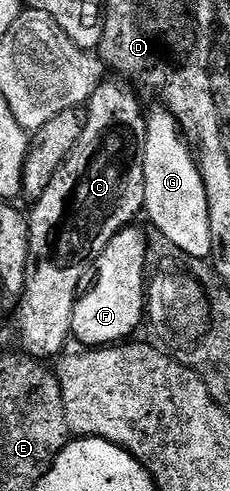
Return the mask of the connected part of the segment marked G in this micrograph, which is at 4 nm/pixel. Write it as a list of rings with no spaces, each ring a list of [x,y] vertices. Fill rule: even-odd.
[[[158,108],[146,115],[147,120],[147,143],[145,144],[145,200],[143,205],[145,207],[146,217],[151,217],[151,222],[156,226],[158,233],[164,238],[173,240],[173,244],[177,244],[177,248],[181,248],[181,252],[189,252],[189,256],[194,258],[201,258],[204,260],[211,258],[211,237],[209,236],[209,200],[205,196],[205,184],[201,180],[201,172],[199,166],[195,163],[195,155],[192,147],[188,146],[187,139],[179,129],[179,122],[176,120],[166,108]]]

